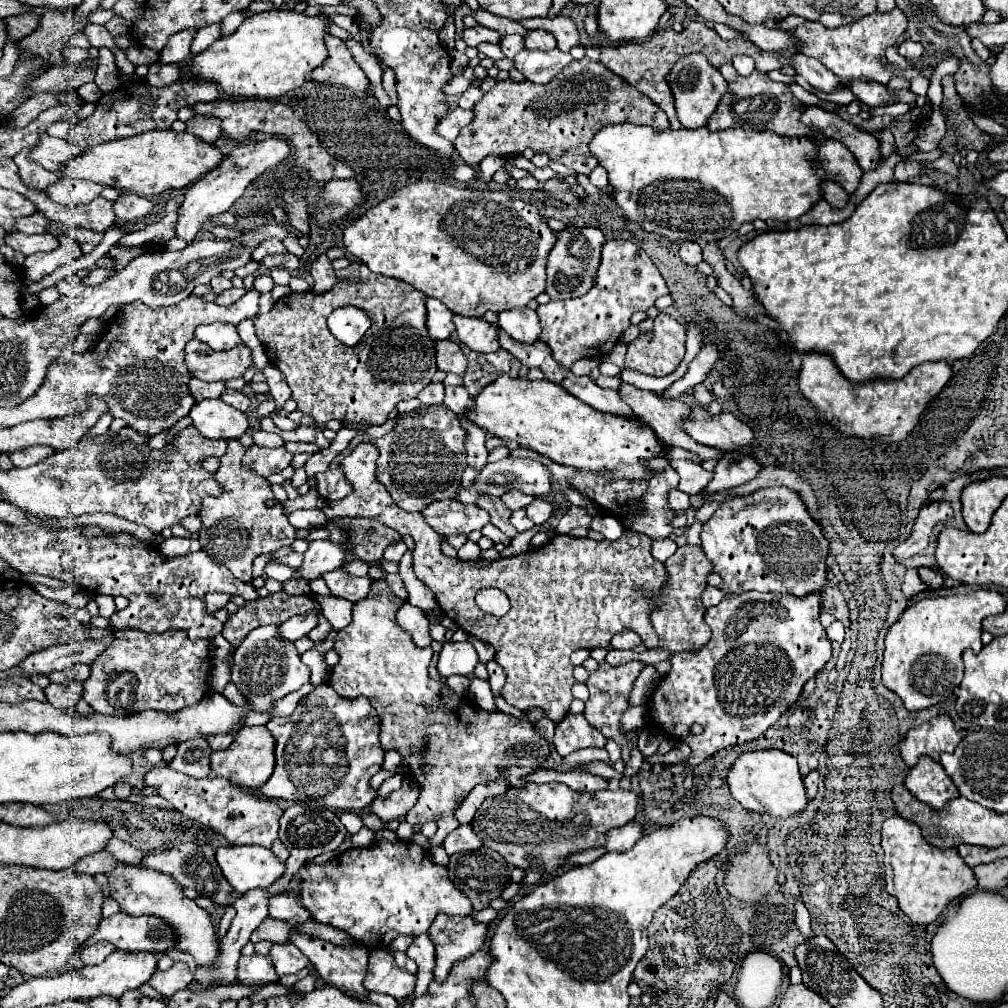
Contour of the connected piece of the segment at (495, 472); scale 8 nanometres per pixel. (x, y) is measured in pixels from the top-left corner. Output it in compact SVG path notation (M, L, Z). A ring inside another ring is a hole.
M506 457L496 463L488 463L476 477L474 489L478 493L486 493L492 497L500 497L506 491L520 489L522 493L532 493L536 497L544 497L550 493L550 477L546 465L536 459L526 457Z

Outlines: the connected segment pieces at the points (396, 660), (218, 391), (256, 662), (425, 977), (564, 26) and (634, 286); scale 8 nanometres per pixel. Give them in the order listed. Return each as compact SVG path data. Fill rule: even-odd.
M374 581L370 593L354 603L352 623L336 633L334 651L340 655L340 661L332 669L330 687L348 699L362 695L378 711L382 747L402 753L402 761L410 767L410 777L420 787L420 799L408 811L408 823L422 825L426 821L434 820L437 832L429 841L432 847L436 847L441 846L447 835L460 825L454 817L454 807L462 797L466 797L478 783L488 783L494 779L504 779L510 785L520 787L520 779L526 773L536 771L536 765L548 759L550 747L530 723L520 721L512 715L504 715L500 711L484 711L470 703L466 697L456 697L444 681L430 679L428 665L432 659L432 649L416 647L410 635L396 623L396 611L404 603L406 601L396 597L386 581Z
M190 379L188 381L188 391L190 395L196 399L196 401L202 401L202 399L218 399L222 395L222 391L226 389L224 383L206 383L206 381L200 381L200 379Z
M262 625L252 629L240 643L234 655L234 665L230 669L230 681L246 697L248 705L258 713L274 713L274 703L278 699L286 697L292 691L298 691L304 683L310 681L310 669L302 663L294 643L276 635L278 629L278 625Z
M424 933L424 935L414 937L406 955L410 959L414 959L418 966L416 991L414 991L416 995L412 995L412 997L420 997L420 993L427 991L428 983L432 981L432 971L434 971L434 943L430 941L430 935Z
M558 15L554 19L528 19L528 23L532 29L550 31L558 41L560 51L570 51L574 45L580 43L576 23L564 15Z
M610 241L602 249L596 285L584 297L550 301L548 305L540 305L536 309L542 325L540 341L552 349L552 357L556 357L556 361L564 367L570 367L582 357L602 357L630 327L632 313L648 311L654 301L666 293L668 287L662 275L640 247L636 247L632 241Z

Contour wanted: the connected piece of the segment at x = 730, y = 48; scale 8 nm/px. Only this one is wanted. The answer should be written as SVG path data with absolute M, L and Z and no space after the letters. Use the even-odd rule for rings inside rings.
M690 21L688 27L682 33L676 33L672 27L656 31L652 37L648 37L646 41L634 43L616 43L616 45L608 45L602 47L602 55L600 55L600 63L604 63L610 71L614 71L616 75L624 77L632 87L636 87L640 93L644 93L652 99L666 115L670 121L670 129L680 129L680 121L676 119L676 107L674 107L674 97L672 91L666 81L664 75L668 75L668 69L672 69L672 65L676 63L676 57L684 57L688 53L704 53L708 57L708 61L712 61L712 65L722 65L722 63L730 63L734 55L750 55L752 45L744 39L732 39L732 41L724 41L718 37L718 33L710 27L706 27L704 23L698 21Z

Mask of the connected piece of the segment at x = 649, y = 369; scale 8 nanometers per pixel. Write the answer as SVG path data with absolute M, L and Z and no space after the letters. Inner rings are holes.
M660 313L654 319L652 333L654 333L652 339L648 339L646 333L642 333L636 341L628 345L624 365L626 369L644 375L666 377L674 373L680 361L684 359L686 329L674 317Z

